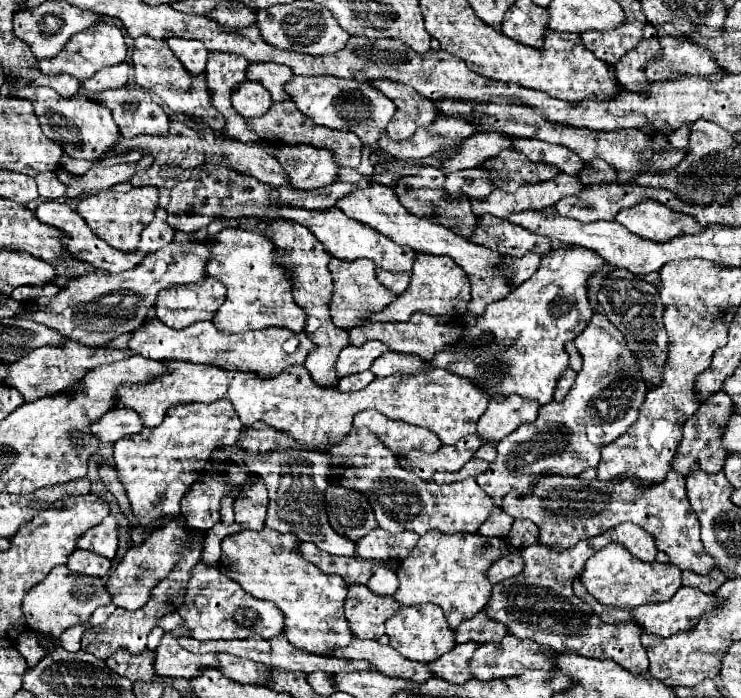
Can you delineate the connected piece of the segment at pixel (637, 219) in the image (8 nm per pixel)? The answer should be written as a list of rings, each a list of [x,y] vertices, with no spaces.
[[[645,199],[631,209],[619,211],[615,221],[631,233],[655,243],[665,243],[679,235],[697,235],[701,231],[701,225],[695,219],[689,215],[679,215],[653,199]]]

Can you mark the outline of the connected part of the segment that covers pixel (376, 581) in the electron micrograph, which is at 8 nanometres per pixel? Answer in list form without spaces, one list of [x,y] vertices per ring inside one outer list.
[[[379,567],[367,583],[367,589],[373,595],[393,595],[397,591],[397,577],[395,573],[391,573],[391,569],[385,571],[383,567]]]

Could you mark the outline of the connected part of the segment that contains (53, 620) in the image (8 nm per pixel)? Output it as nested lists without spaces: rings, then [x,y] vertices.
[[[65,565],[53,567],[49,575],[35,585],[23,599],[23,615],[27,629],[43,634],[61,635],[73,625],[87,625],[93,611],[101,605],[111,603],[111,597],[105,591],[105,585],[99,577],[85,577],[71,573]]]

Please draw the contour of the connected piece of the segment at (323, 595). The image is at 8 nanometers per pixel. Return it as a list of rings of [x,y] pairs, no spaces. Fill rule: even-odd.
[[[269,529],[241,531],[223,539],[219,569],[255,599],[273,601],[281,609],[285,617],[283,635],[291,645],[325,655],[329,649],[345,647],[353,639],[343,615],[347,585],[339,575],[325,575],[305,561],[297,553],[297,545],[295,535],[279,535]]]

